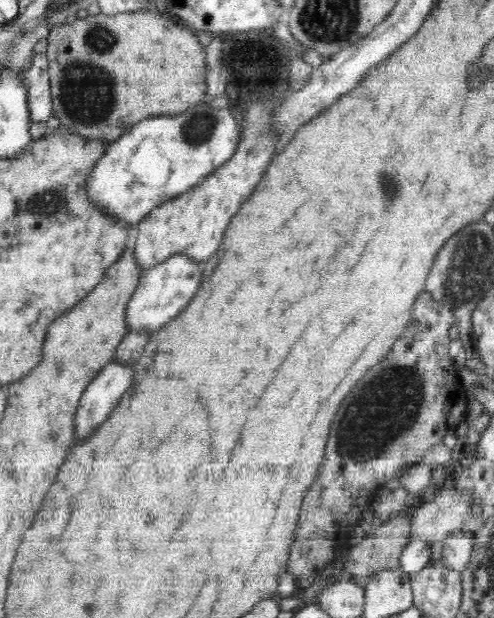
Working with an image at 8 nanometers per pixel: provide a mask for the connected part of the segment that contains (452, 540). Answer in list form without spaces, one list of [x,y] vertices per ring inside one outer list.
[[[454,531],[439,543],[442,544],[441,561],[446,567],[462,572],[470,562],[471,550],[474,546],[472,536],[463,531]]]

